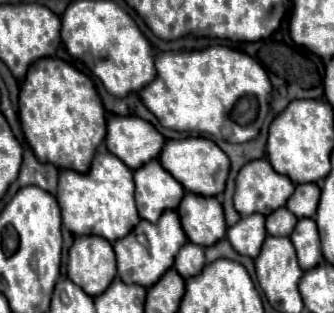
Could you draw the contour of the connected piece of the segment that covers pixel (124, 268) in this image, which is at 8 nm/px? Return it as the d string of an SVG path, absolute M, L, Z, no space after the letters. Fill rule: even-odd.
M168 209L168 213L164 213L164 217L160 217L160 221L156 223L142 219L126 237L112 243L118 261L118 277L122 281L138 283L144 287L154 285L162 277L162 273L172 267L174 257L184 243L188 243L188 239L186 233L182 231L180 219L176 217L176 211Z

